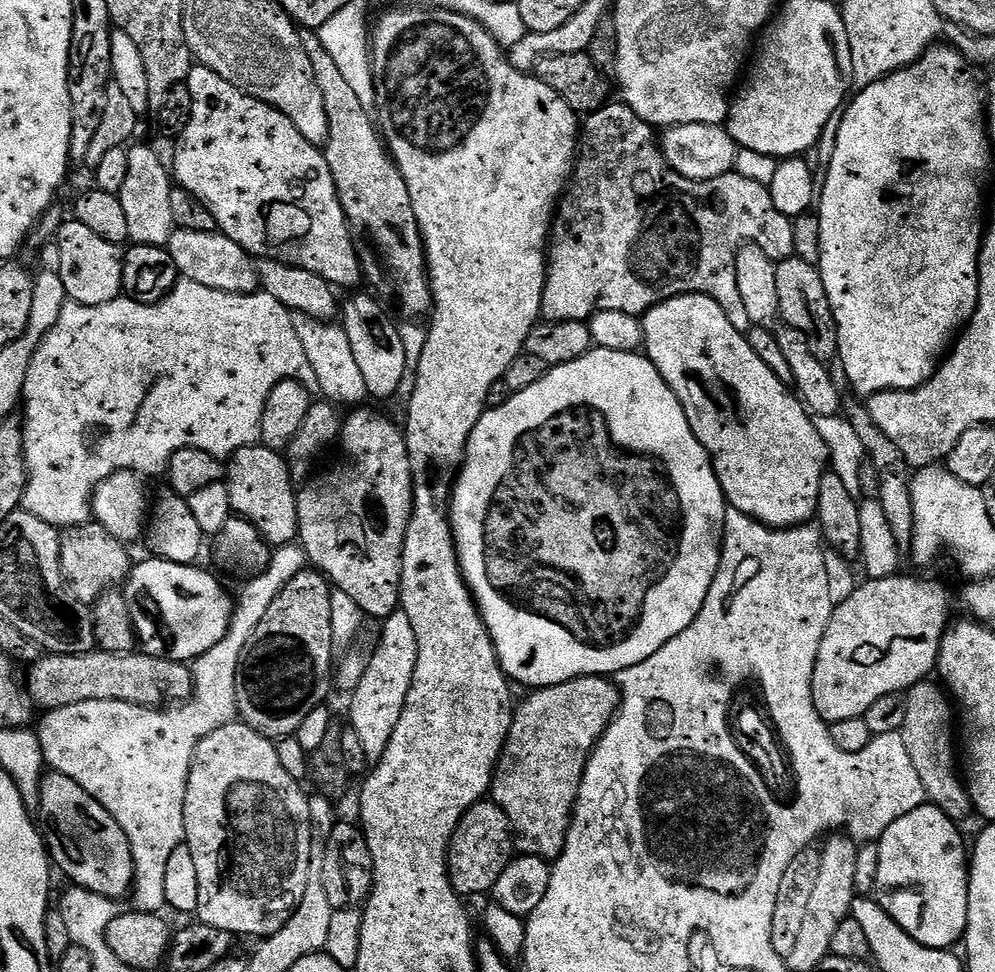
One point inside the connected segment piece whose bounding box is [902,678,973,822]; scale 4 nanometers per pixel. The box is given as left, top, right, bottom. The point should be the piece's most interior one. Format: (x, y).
(927, 732)

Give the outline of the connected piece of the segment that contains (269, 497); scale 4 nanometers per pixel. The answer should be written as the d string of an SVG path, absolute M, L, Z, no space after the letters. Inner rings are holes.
M263 446L240 448L226 464L226 483L230 490L230 506L237 517L248 520L273 549L291 545L299 537L297 489L287 459L281 453Z

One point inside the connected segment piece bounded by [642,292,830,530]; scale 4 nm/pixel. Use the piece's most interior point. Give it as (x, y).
(768, 458)

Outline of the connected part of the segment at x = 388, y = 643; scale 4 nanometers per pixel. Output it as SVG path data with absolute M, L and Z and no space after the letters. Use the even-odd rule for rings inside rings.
M404 611L393 612L383 624L380 645L373 650L372 657L366 660L357 688L350 696L350 727L358 730L358 738L362 738L362 750L372 762L379 760L386 750L390 734L394 734L394 726L398 726L398 718L402 718L402 706L406 702L406 694L410 690L410 682L414 678L418 662L418 638L410 626L410 618L406 618Z

